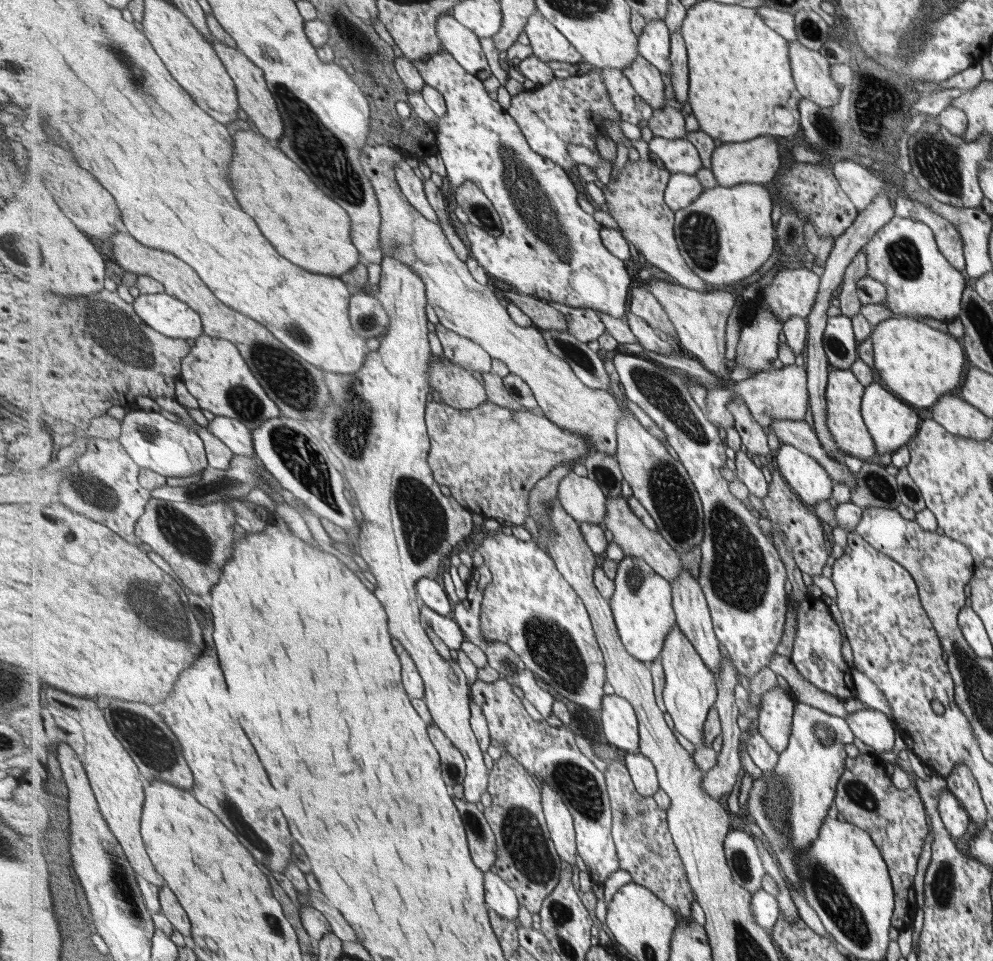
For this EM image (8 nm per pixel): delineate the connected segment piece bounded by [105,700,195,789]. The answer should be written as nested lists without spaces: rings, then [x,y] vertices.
[[[111,700],[109,708],[105,708],[105,716],[113,732],[118,738],[121,736],[119,739],[131,753],[133,760],[136,760],[146,782],[157,779],[171,782],[183,789],[193,788],[195,778],[185,760],[184,748],[164,716],[152,705]]]

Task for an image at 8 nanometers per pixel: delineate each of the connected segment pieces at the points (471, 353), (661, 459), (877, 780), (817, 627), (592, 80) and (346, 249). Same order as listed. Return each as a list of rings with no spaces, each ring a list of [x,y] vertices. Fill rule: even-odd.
[[[440,324],[435,329],[447,360],[471,372],[492,372],[494,359],[477,342]]]
[[[624,407],[624,416],[618,422],[617,434],[616,458],[624,479],[656,520],[658,532],[680,554],[695,547],[701,548],[706,527],[704,504],[696,484],[681,460],[673,458],[663,443],[653,436],[627,407]]]
[[[864,753],[857,758],[848,757],[847,762],[844,775],[837,787],[834,803],[845,821],[871,834],[873,844],[881,853],[884,864],[887,864],[894,894],[891,926],[899,932],[911,926],[915,914],[913,876],[923,840],[929,830],[925,810],[917,796],[915,786],[904,790],[893,788],[893,784],[885,776],[883,761],[875,758],[875,754]]]
[[[807,596],[807,600],[797,603],[797,629],[791,660],[797,667],[797,670],[809,682],[812,682],[817,688],[833,693],[840,699],[854,698],[856,696],[855,682],[853,682],[852,669],[845,662],[843,656],[843,628],[831,616],[829,610],[831,604],[820,596]]]
[[[597,68],[583,76],[557,77],[549,84],[538,86],[534,91],[523,90],[511,97],[508,111],[519,124],[530,145],[541,156],[549,157],[574,174],[578,174],[579,164],[569,154],[570,144],[587,146],[597,152],[595,138],[607,136],[605,119],[615,121],[616,124],[622,121],[603,75]]]
[[[241,130],[235,132],[234,138],[236,150],[233,160],[233,186],[237,188],[237,198],[241,200],[245,212],[249,212],[261,224],[261,230],[275,248],[285,258],[301,268],[308,269],[309,272],[340,277],[354,270],[360,260],[363,260],[363,256],[354,243],[352,218],[345,208],[333,200],[320,185],[313,184],[309,173],[265,135],[252,130]]]

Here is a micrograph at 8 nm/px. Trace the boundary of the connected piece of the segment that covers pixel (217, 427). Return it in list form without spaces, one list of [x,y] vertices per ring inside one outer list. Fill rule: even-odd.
[[[215,416],[207,428],[221,439],[237,456],[256,455],[252,430],[241,420],[228,416]]]

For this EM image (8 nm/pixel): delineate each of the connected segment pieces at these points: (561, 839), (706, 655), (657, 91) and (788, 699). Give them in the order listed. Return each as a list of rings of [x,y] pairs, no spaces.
[[[541,783],[543,808],[548,828],[560,858],[577,868],[577,832],[574,819],[561,796],[550,784]]]
[[[684,567],[680,576],[676,580],[671,580],[671,582],[673,587],[673,607],[676,608],[677,624],[685,633],[685,636],[688,636],[688,639],[693,643],[693,646],[700,653],[705,664],[717,676],[717,674],[722,672],[723,649],[716,633],[715,624],[712,619],[712,610],[708,606],[704,588],[687,567]]]
[[[640,56],[629,68],[623,70],[632,82],[637,94],[644,98],[654,109],[659,110],[671,103],[665,98],[665,80],[661,76],[660,68],[651,64],[649,60]]]
[[[781,686],[762,695],[758,713],[758,730],[780,753],[789,750],[797,700],[792,691],[785,694]]]

